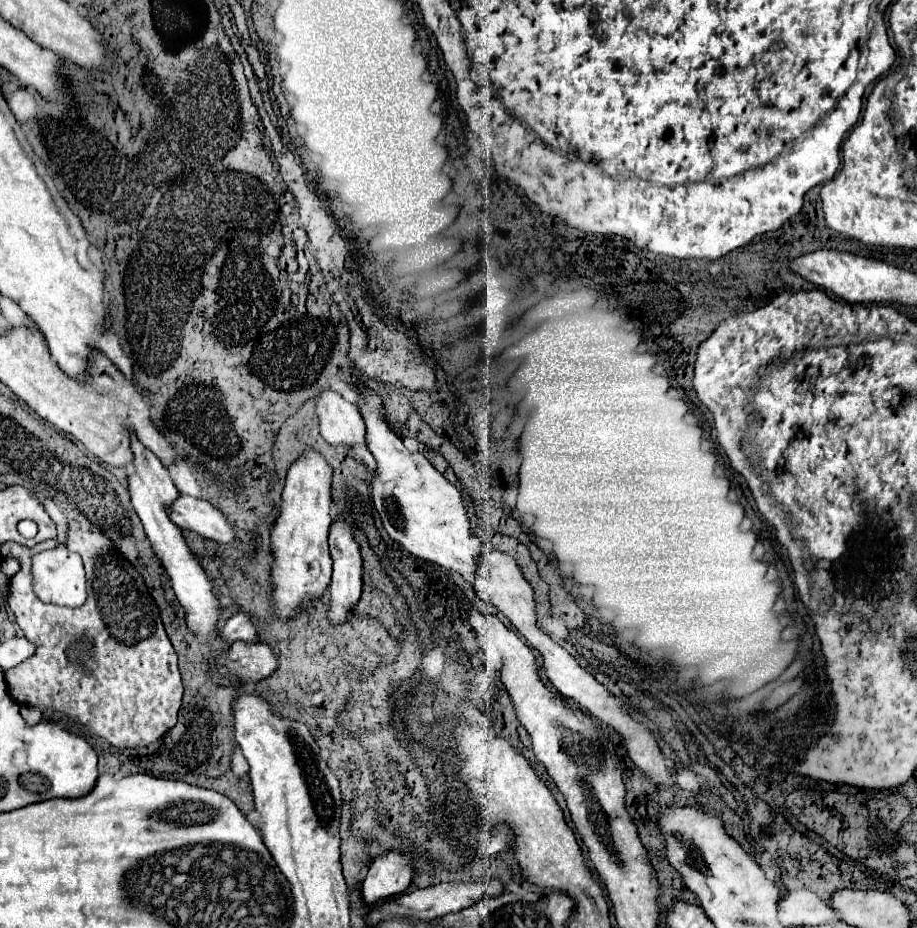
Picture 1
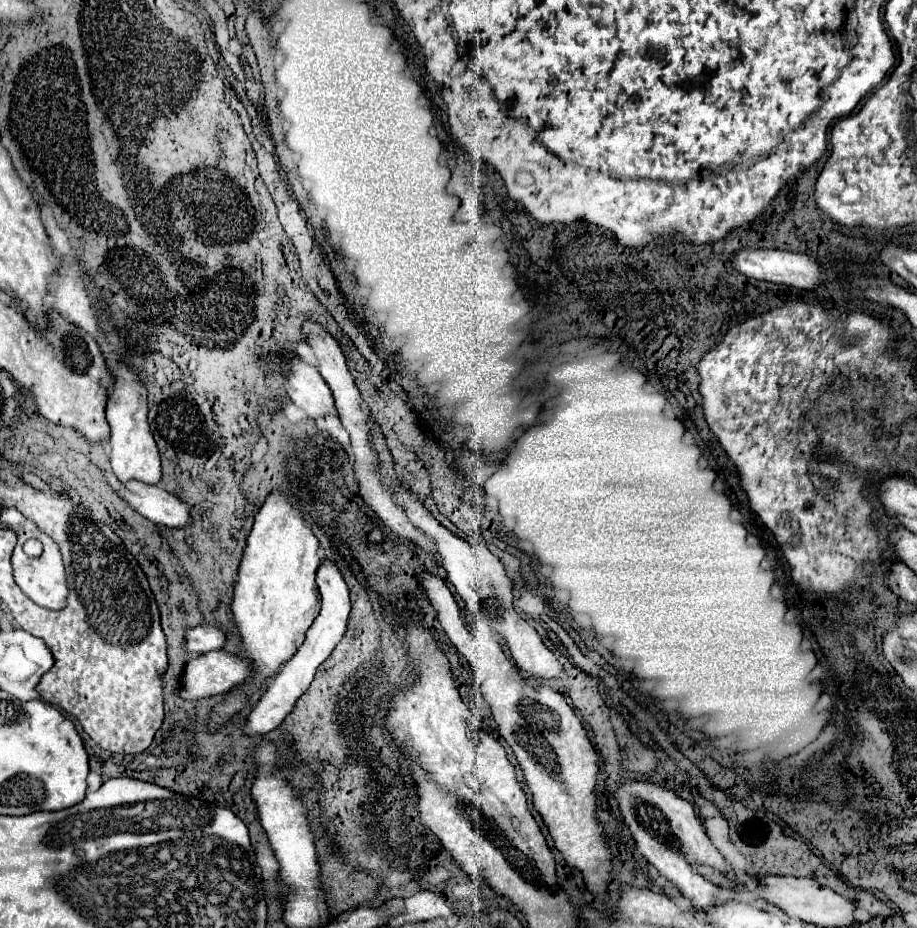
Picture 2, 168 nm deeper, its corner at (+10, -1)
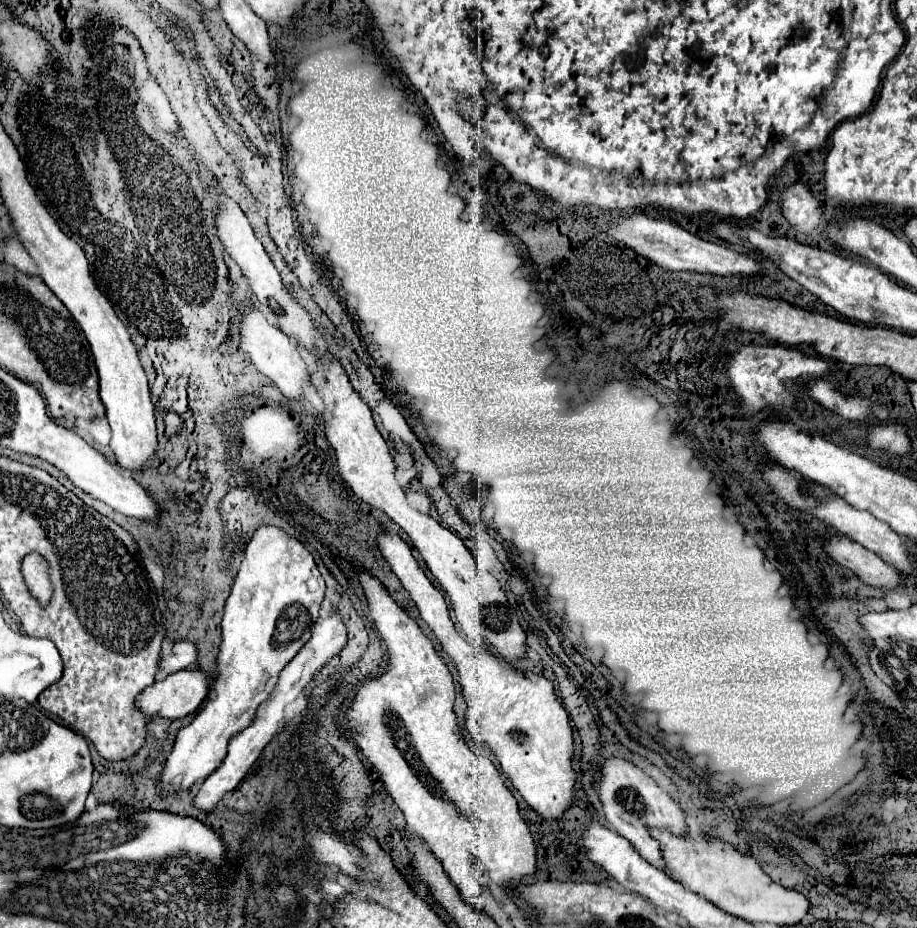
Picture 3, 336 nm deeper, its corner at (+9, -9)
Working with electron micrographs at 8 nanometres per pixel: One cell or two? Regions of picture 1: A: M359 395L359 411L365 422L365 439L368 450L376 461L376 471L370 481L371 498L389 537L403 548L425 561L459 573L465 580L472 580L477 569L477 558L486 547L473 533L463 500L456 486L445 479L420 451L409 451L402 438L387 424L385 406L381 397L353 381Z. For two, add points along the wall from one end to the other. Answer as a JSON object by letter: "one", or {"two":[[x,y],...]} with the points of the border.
{"A":"one"}

